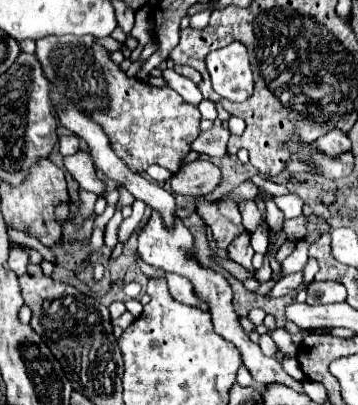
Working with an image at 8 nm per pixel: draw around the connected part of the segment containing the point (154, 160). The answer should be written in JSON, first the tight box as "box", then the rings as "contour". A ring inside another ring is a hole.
{"box":[35,36,201,174],"contour":[[[45,36],[45,38],[37,40],[35,56],[41,62],[43,74],[51,82],[53,90],[65,94],[67,102],[71,102],[77,110],[81,110],[87,118],[91,118],[93,122],[97,122],[105,130],[105,134],[111,142],[111,150],[119,158],[123,158],[133,172],[143,174],[151,164],[159,164],[173,174],[179,170],[179,162],[189,152],[189,144],[201,132],[199,130],[201,114],[199,114],[197,106],[187,104],[169,86],[157,88],[157,86],[151,86],[147,82],[141,82],[139,78],[129,78],[111,60],[109,50],[103,48],[101,44],[97,44],[93,36]]]}

